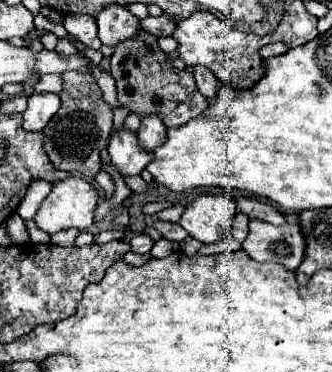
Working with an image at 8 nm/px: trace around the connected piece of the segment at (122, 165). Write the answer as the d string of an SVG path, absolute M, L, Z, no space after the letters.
M121 126L109 140L107 152L111 156L111 164L117 166L117 170L123 176L135 176L141 174L141 170L153 160L153 152L147 152L137 142L137 134Z

